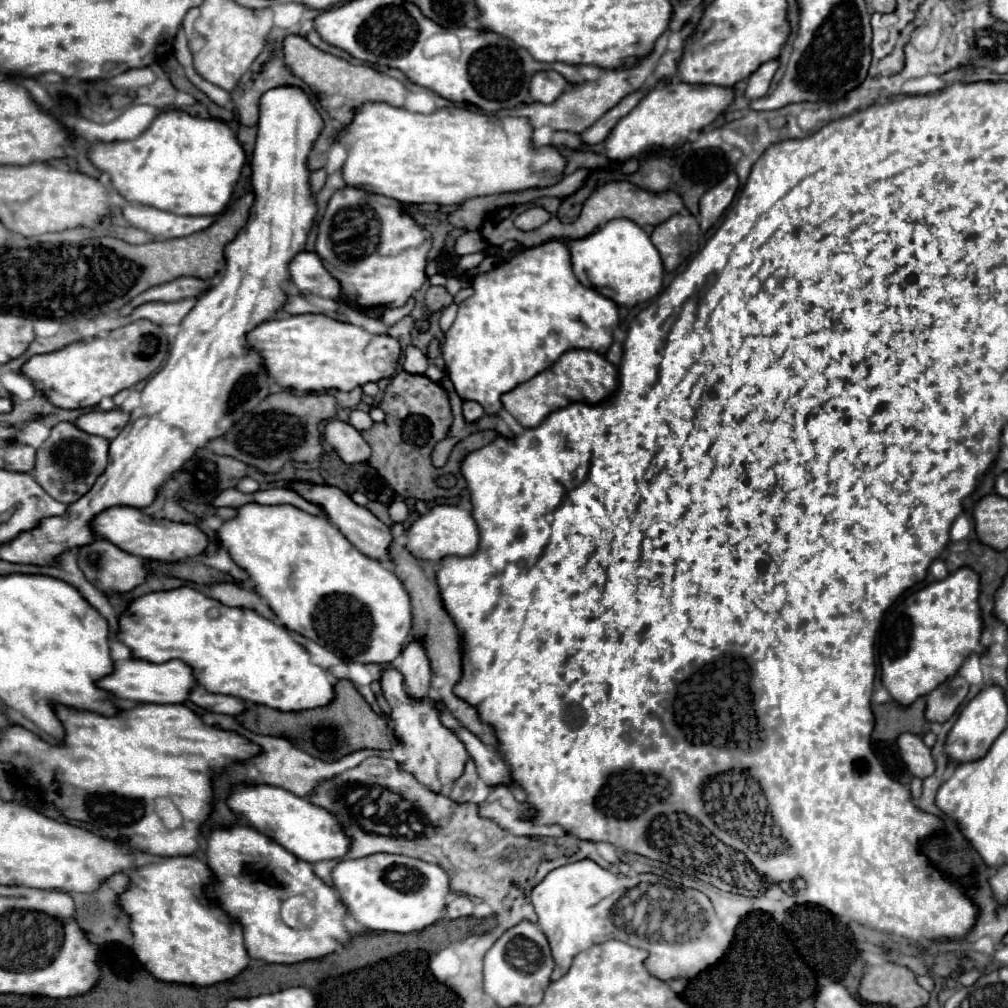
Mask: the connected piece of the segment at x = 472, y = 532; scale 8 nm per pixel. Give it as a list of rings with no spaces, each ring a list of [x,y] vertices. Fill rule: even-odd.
[[[441,504],[441,506],[433,506],[427,514],[419,516],[407,530],[409,536],[409,552],[421,560],[441,560],[447,554],[455,554],[455,556],[471,556],[477,550],[479,544],[479,530],[477,524],[471,516],[471,512],[461,510],[457,506],[449,506],[449,504]]]

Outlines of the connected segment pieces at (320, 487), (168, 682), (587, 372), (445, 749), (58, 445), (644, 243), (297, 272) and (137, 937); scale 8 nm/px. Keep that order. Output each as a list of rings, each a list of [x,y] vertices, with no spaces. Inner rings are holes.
[[[291,482],[287,484],[287,488],[295,490],[301,498],[309,500],[311,504],[317,504],[325,514],[327,518],[339,528],[339,532],[359,550],[363,552],[365,556],[369,558],[375,558],[375,560],[381,560],[381,562],[389,562],[389,544],[393,540],[391,532],[389,532],[389,526],[385,526],[379,518],[375,518],[367,508],[355,504],[343,490],[335,488],[335,486],[329,486],[329,484],[313,484],[313,482]]]
[[[117,660],[113,666],[113,672],[101,680],[97,680],[97,686],[105,692],[109,692],[115,698],[141,702],[141,704],[179,704],[189,698],[191,688],[195,686],[195,678],[189,666],[185,666],[181,660],[171,660],[165,664],[151,664],[145,660]]]
[[[567,350],[553,366],[539,372],[527,382],[521,382],[517,388],[505,392],[501,396],[503,408],[523,426],[535,428],[539,426],[547,414],[573,404],[573,402],[603,402],[617,390],[617,368],[605,360],[605,356],[593,350]]]
[[[385,668],[381,672],[381,688],[383,688],[383,696],[387,698],[393,710],[391,732],[397,738],[397,746],[405,754],[405,760],[399,764],[399,768],[415,776],[431,792],[439,794],[445,784],[453,784],[463,774],[465,762],[469,760],[465,746],[457,740],[457,736],[451,730],[447,730],[441,724],[439,710],[433,706],[431,700],[413,700],[405,694],[403,676],[397,670]]]
[[[59,422],[51,428],[51,436],[37,450],[33,478],[51,498],[63,504],[73,504],[81,496],[85,496],[93,488],[97,478],[105,472],[107,452],[109,452],[109,440],[101,436],[89,436],[71,422]]]
[[[615,218],[609,220],[605,226],[601,226],[597,232],[581,238],[581,240],[571,240],[569,242],[571,248],[571,260],[573,260],[573,272],[577,276],[577,280],[589,288],[595,288],[597,292],[601,292],[603,296],[611,298],[613,302],[621,304],[621,306],[635,306],[639,302],[651,300],[659,294],[661,284],[663,284],[663,264],[661,264],[661,256],[657,252],[657,248],[653,246],[649,234],[633,224],[631,220],[625,218]]]
[[[301,250],[289,262],[289,280],[303,292],[331,300],[339,300],[339,282],[323,268],[315,252]]]
[[[193,856],[165,858],[163,862],[153,862],[129,870],[129,888],[117,896],[115,904],[129,918],[129,930],[133,934],[133,952],[137,960],[157,980],[211,986],[217,982],[231,980],[243,968],[247,968],[249,956],[245,952],[241,926],[203,896],[203,886],[209,880],[211,872],[207,864]]]

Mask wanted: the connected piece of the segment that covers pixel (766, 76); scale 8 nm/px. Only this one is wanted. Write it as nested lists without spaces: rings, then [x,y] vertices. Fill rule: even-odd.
[[[769,60],[755,74],[751,74],[749,82],[745,86],[745,96],[749,100],[757,100],[757,98],[765,96],[767,90],[769,90],[769,84],[771,84],[771,78],[773,78],[775,70],[777,70],[777,60]]]

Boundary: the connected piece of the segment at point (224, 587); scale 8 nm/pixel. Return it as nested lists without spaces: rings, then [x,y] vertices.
[[[221,582],[221,584],[213,584],[209,586],[209,596],[223,602],[225,606],[239,606],[239,608],[251,608],[255,612],[259,612],[261,616],[275,620],[275,614],[271,612],[271,608],[263,602],[263,598],[257,592],[245,590],[237,584],[231,582]]]

